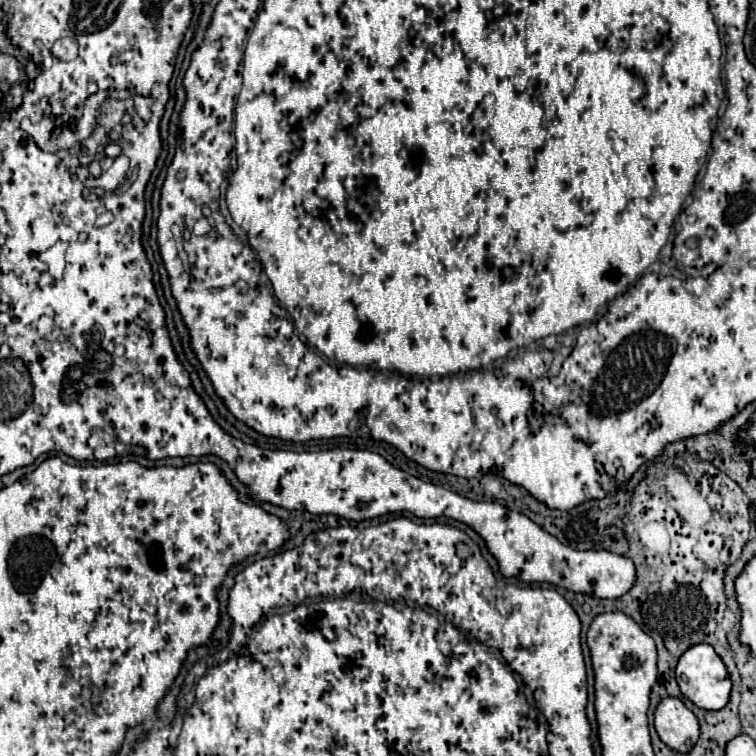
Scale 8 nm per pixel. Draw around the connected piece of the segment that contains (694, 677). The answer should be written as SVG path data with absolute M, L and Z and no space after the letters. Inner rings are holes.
M706 643L692 645L680 655L678 665L676 665L676 681L682 695L702 709L722 709L728 703L730 689L732 689L732 681L728 677L728 671L722 659L718 659L716 651Z

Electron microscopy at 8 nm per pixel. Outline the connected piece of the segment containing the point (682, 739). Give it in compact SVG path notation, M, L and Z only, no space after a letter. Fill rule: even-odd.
M664 697L654 713L654 727L658 737L674 751L688 753L700 735L696 715L678 699Z

